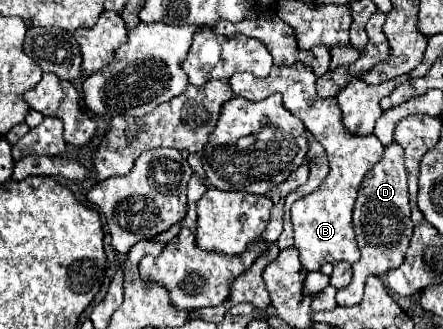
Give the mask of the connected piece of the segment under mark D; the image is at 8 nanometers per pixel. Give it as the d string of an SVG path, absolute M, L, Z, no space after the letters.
M392 143L384 149L384 157L372 167L366 179L360 185L358 199L354 205L354 231L356 243L360 249L360 259L352 265L354 277L352 283L336 293L338 305L358 305L364 295L364 285L370 275L382 275L390 269L396 269L404 263L404 255L408 243L412 239L412 219L410 219L410 205L408 205L408 185L406 185L406 171L402 163L402 147Z

